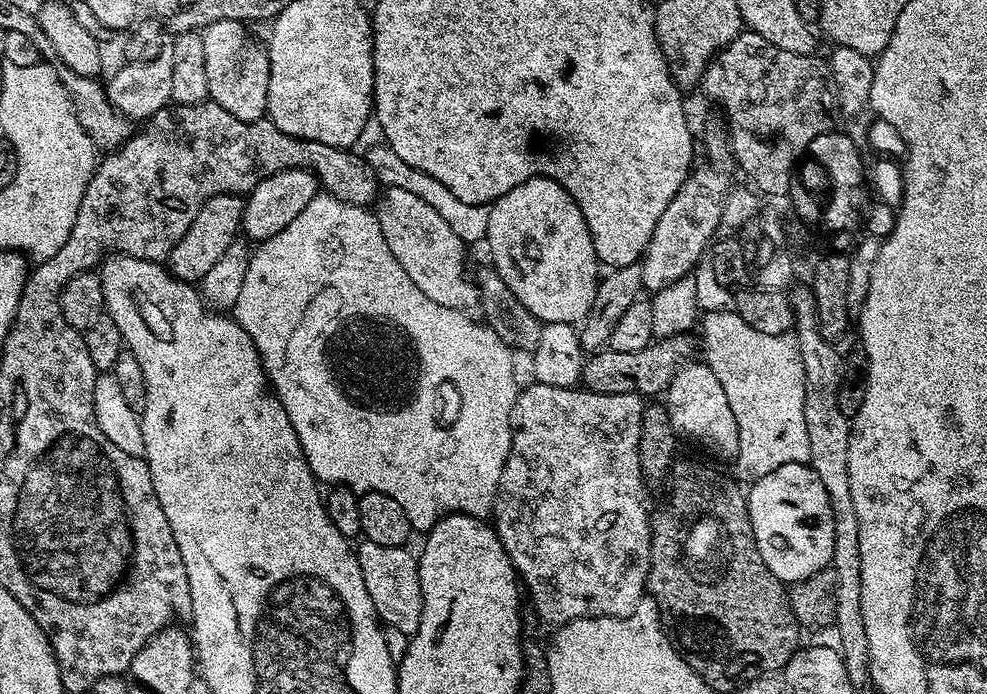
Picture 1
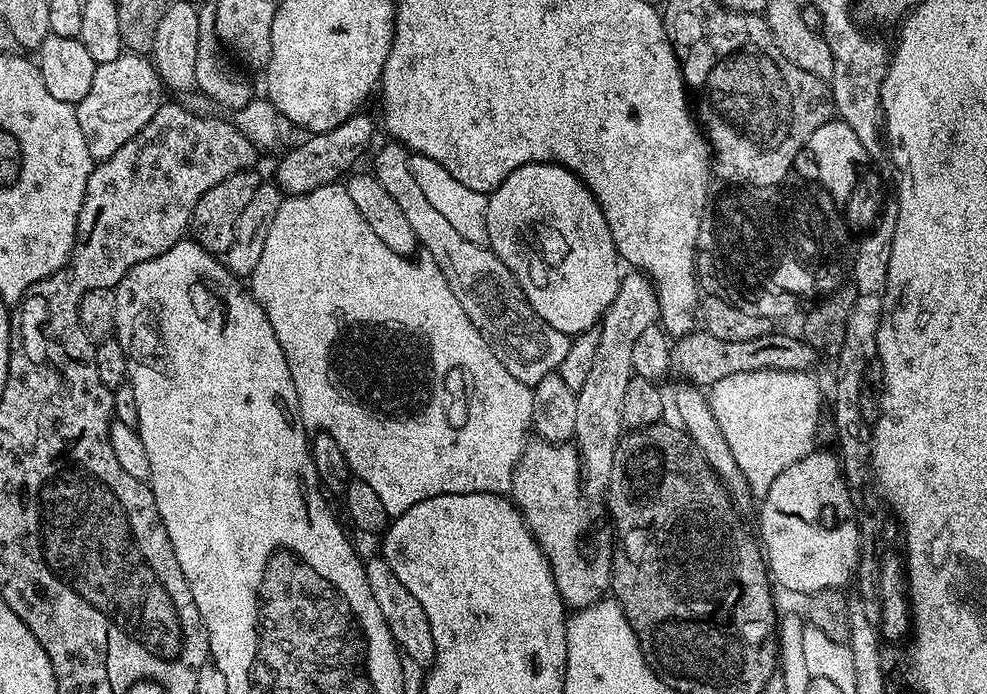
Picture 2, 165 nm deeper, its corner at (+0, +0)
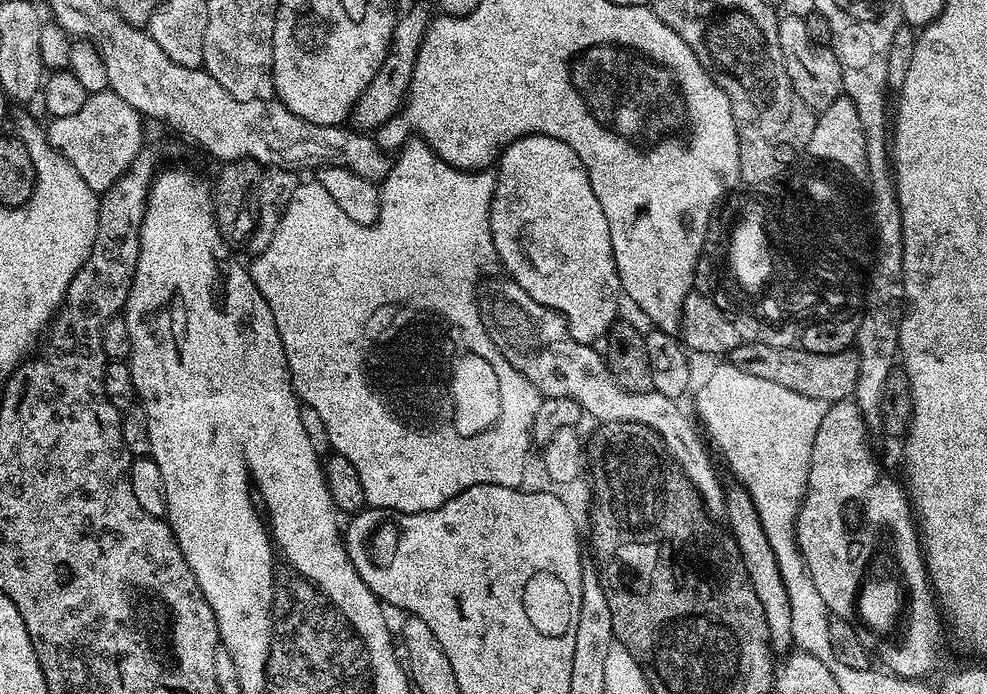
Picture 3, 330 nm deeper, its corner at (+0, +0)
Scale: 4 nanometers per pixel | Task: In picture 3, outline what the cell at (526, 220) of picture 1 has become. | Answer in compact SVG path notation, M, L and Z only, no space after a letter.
M523 136L501 152L495 174L496 185L490 202L488 221L490 222L490 234L494 238L494 250L498 254L503 271L514 283L522 286L522 290L526 290L526 294L530 294L530 298L534 298L534 302L559 312L567 322L570 334L578 342L595 345L596 340L603 341L608 335L609 328L617 323L616 311L620 308L620 300L622 301L622 289L614 262L614 250L610 246L610 226L606 226L606 214L602 214L602 206L598 202L598 197L594 195L594 186L590 186L590 178L586 174L586 166L582 166L582 158L578 158L578 154L574 154L574 150L570 150L570 146L566 146L566 142L558 142L558 138Z

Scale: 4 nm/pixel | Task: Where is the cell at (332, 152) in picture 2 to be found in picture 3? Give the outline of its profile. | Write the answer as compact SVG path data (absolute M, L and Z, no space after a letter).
M416 4L399 13L396 17L394 34L390 38L390 46L386 58L382 58L382 66L378 66L378 74L370 78L370 86L362 90L358 102L354 102L350 124L355 131L365 134L375 133L375 128L380 128L395 112L401 111L408 95L410 78L414 78L414 62L418 62L418 50L430 23L430 15L422 5Z

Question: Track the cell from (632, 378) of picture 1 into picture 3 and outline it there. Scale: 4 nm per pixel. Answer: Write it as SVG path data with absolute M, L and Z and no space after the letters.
M741 342L730 354L730 362L754 378L766 378L766 382L778 382L794 394L821 400L823 404L836 404L839 400L855 397L858 380L858 354L855 350L838 354L810 354L810 350L799 346L787 348L783 343L778 346Z

